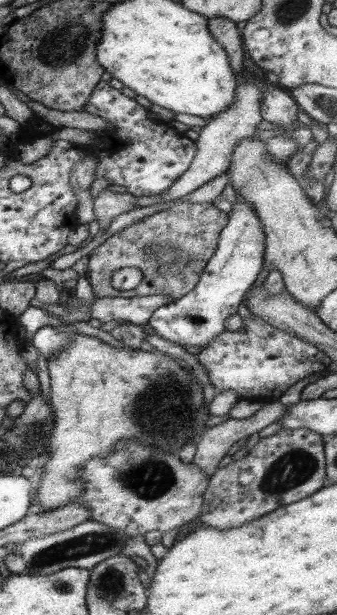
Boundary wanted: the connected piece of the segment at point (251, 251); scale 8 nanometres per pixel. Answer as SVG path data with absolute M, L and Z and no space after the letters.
M234 189L234 197L236 201L232 203L232 209L228 213L228 225L224 227L224 231L220 231L216 253L212 255L208 267L204 267L204 273L200 275L196 287L188 295L176 299L172 305L156 309L150 321L146 323L150 331L156 331L160 337L172 343L190 345L198 351L204 349L212 339L216 339L224 331L224 319L238 311L240 301L264 269L268 233L264 233L264 225L256 215L252 203L248 203L248 197L242 195L238 189Z

